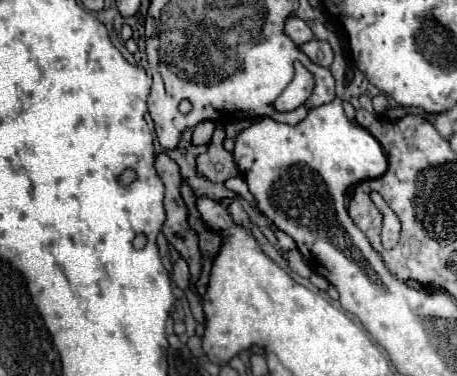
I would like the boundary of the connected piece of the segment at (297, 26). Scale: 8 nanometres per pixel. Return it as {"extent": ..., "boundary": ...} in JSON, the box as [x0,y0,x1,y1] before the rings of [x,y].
{"extent":[285,16,315,46],"boundary":[[[297,16],[287,18],[287,22],[285,22],[285,32],[287,32],[287,36],[289,36],[297,46],[303,46],[303,44],[307,44],[309,40],[315,38],[313,32],[311,32],[311,28],[309,28],[301,18],[297,18]]]}

